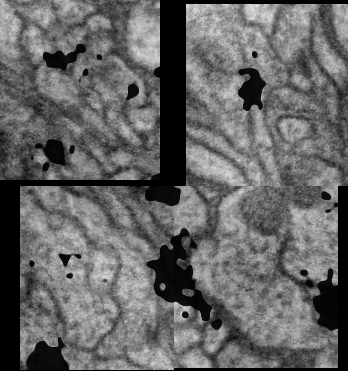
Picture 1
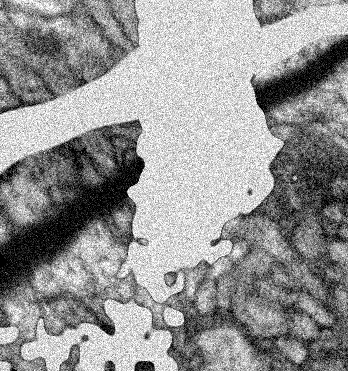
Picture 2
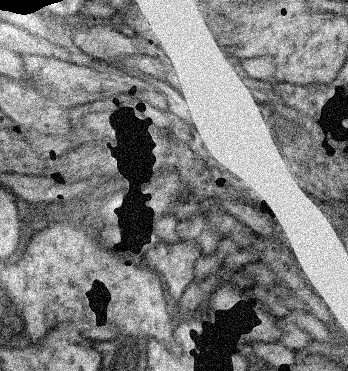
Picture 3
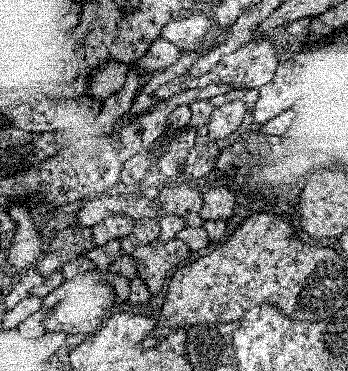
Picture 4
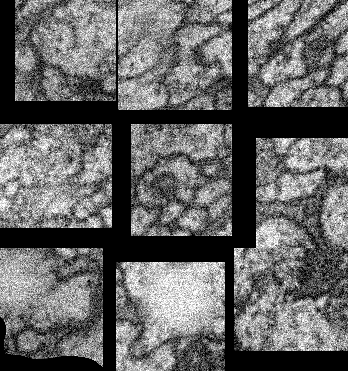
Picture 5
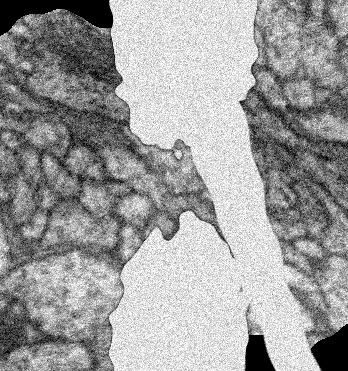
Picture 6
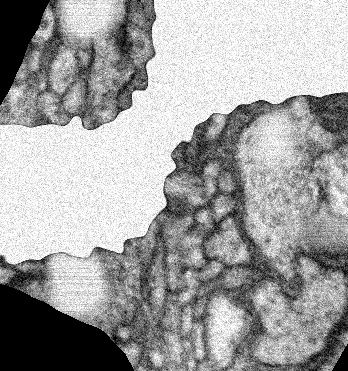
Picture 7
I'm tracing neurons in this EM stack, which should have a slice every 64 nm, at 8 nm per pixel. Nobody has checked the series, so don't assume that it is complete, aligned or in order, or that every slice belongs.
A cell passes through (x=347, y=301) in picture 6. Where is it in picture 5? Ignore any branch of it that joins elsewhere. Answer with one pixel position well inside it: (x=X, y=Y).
(x=328, y=144)

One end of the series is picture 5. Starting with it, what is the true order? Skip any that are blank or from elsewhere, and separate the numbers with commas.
5, 7, 3, 4, 2, 1, 6

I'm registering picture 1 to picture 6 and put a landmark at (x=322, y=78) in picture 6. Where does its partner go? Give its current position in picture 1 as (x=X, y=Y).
(x=30, y=202)

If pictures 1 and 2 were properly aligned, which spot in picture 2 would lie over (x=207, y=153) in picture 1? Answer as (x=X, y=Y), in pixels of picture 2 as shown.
(x=119, y=17)

